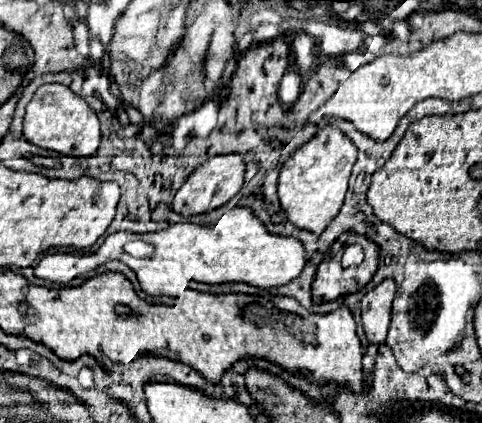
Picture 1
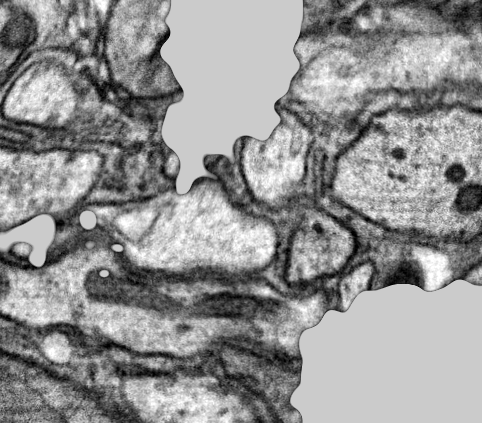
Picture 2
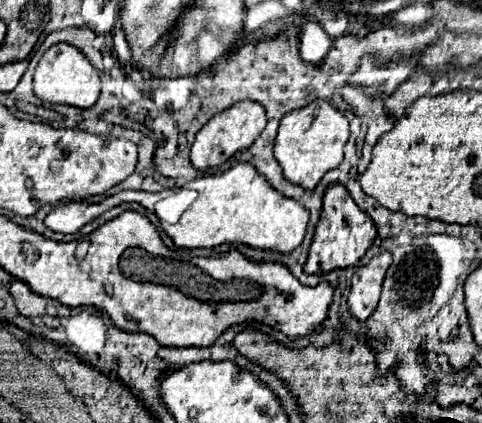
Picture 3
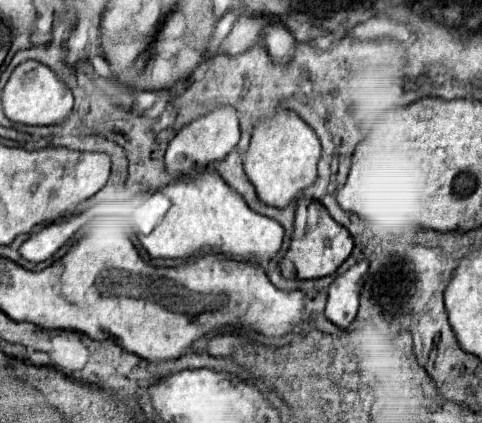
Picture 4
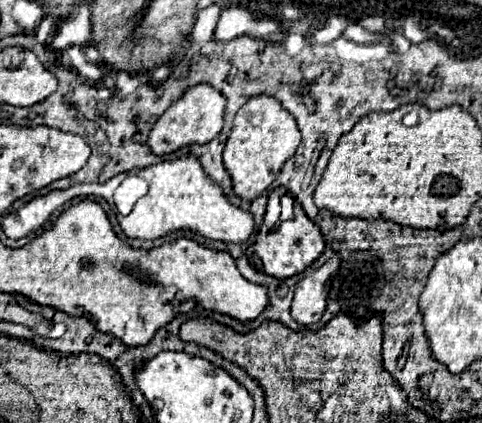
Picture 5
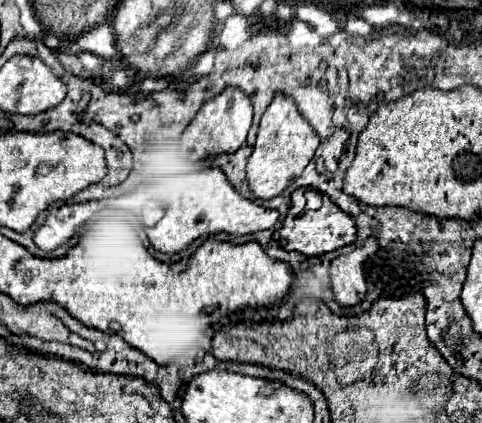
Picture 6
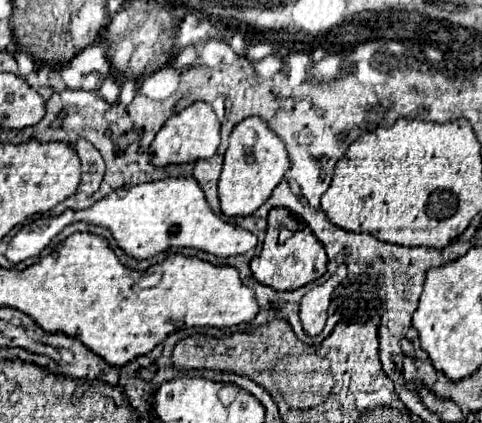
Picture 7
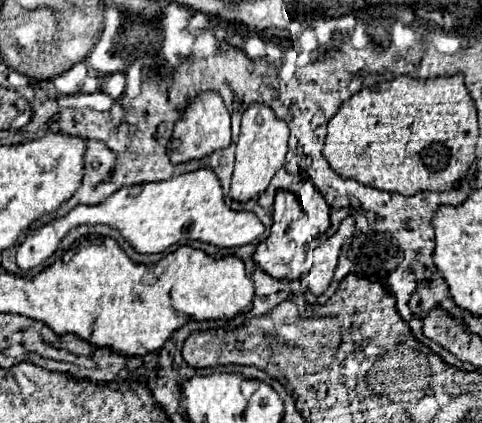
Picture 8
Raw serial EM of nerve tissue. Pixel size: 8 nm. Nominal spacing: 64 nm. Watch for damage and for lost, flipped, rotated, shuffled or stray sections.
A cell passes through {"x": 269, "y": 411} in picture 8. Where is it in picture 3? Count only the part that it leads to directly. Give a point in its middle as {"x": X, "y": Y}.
{"x": 234, "y": 410}

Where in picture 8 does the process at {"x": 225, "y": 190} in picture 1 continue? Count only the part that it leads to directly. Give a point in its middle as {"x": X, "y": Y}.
{"x": 209, "y": 126}

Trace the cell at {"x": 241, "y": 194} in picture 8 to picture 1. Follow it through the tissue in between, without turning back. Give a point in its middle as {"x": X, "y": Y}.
{"x": 313, "y": 183}

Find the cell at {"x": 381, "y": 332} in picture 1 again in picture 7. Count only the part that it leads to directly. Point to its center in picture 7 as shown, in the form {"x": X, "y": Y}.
{"x": 314, "y": 304}

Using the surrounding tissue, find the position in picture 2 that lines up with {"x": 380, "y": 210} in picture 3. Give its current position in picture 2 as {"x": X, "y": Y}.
{"x": 358, "y": 220}

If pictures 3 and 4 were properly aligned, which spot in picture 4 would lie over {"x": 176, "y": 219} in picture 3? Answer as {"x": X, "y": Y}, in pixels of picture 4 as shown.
{"x": 149, "y": 230}

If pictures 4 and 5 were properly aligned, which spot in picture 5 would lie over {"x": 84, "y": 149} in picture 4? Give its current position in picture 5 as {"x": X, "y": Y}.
{"x": 66, "y": 130}

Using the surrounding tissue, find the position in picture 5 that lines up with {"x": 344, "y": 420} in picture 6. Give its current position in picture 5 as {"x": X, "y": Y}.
{"x": 288, "y": 421}

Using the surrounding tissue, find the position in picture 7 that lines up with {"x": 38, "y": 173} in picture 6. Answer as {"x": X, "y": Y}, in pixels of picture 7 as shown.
{"x": 20, "y": 186}

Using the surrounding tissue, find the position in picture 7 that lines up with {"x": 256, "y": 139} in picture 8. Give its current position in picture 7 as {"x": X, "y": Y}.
{"x": 246, "y": 152}

